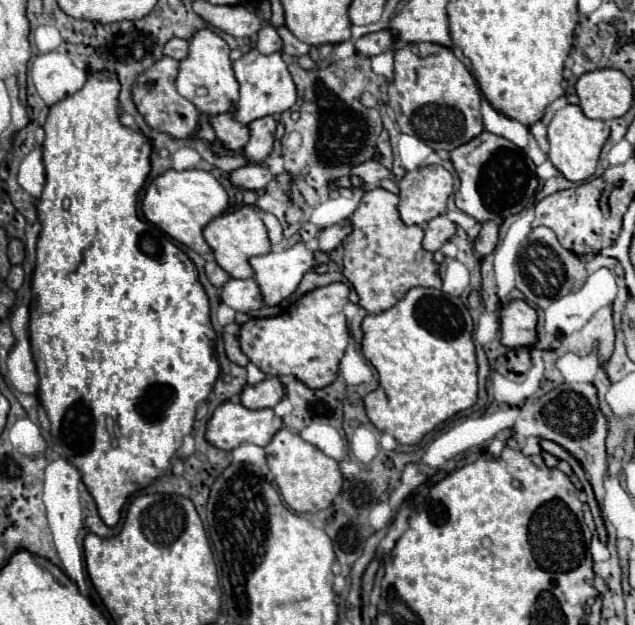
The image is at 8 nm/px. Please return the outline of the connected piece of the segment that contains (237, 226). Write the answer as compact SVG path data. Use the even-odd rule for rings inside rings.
M237 200L237 204L239 204L239 208L235 212L229 212L229 214L223 214L223 216L211 220L207 224L207 228L203 230L203 236L205 236L207 244L213 248L215 262L231 278L253 278L253 268L249 264L249 258L271 252L271 242L267 236L267 228L261 222L259 210L255 210L253 206L245 206L239 200Z

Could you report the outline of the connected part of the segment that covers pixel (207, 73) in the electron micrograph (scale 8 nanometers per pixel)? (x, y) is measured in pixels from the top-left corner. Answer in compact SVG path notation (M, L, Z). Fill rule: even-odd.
M199 30L189 40L189 56L181 60L179 64L179 76L177 76L177 92L187 98L199 114L207 116L209 120L217 114L227 114L237 110L239 100L239 84L233 74L233 66L229 60L229 46L223 38L219 38L213 30ZM199 88L205 88L205 92L199 92Z

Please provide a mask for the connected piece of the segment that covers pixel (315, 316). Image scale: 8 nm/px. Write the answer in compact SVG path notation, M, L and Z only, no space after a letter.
M345 284L315 288L273 318L251 318L241 326L239 344L243 354L267 376L293 374L309 388L329 386L339 372L339 360L349 344L347 318L343 314L349 302Z

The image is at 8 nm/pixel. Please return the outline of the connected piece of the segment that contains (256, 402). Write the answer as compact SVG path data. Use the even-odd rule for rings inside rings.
M267 378L255 386L245 386L241 392L241 404L249 410L273 408L283 394L283 384L277 378Z

